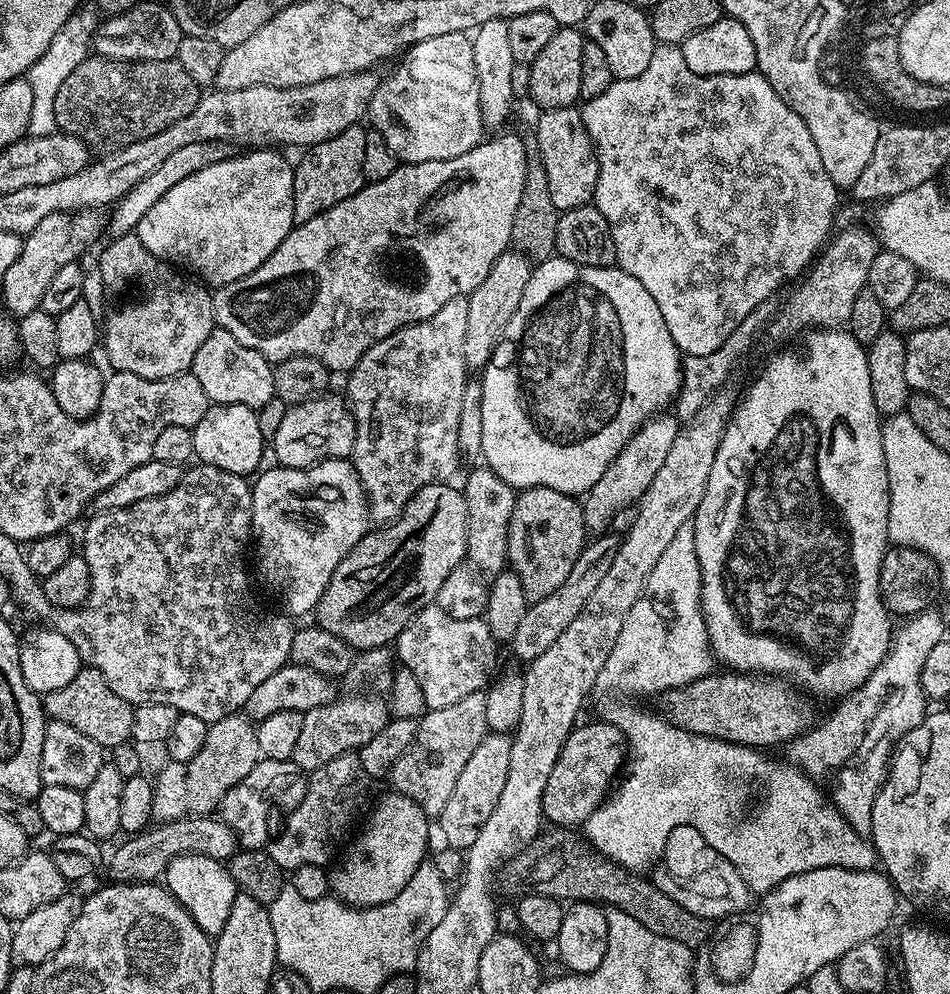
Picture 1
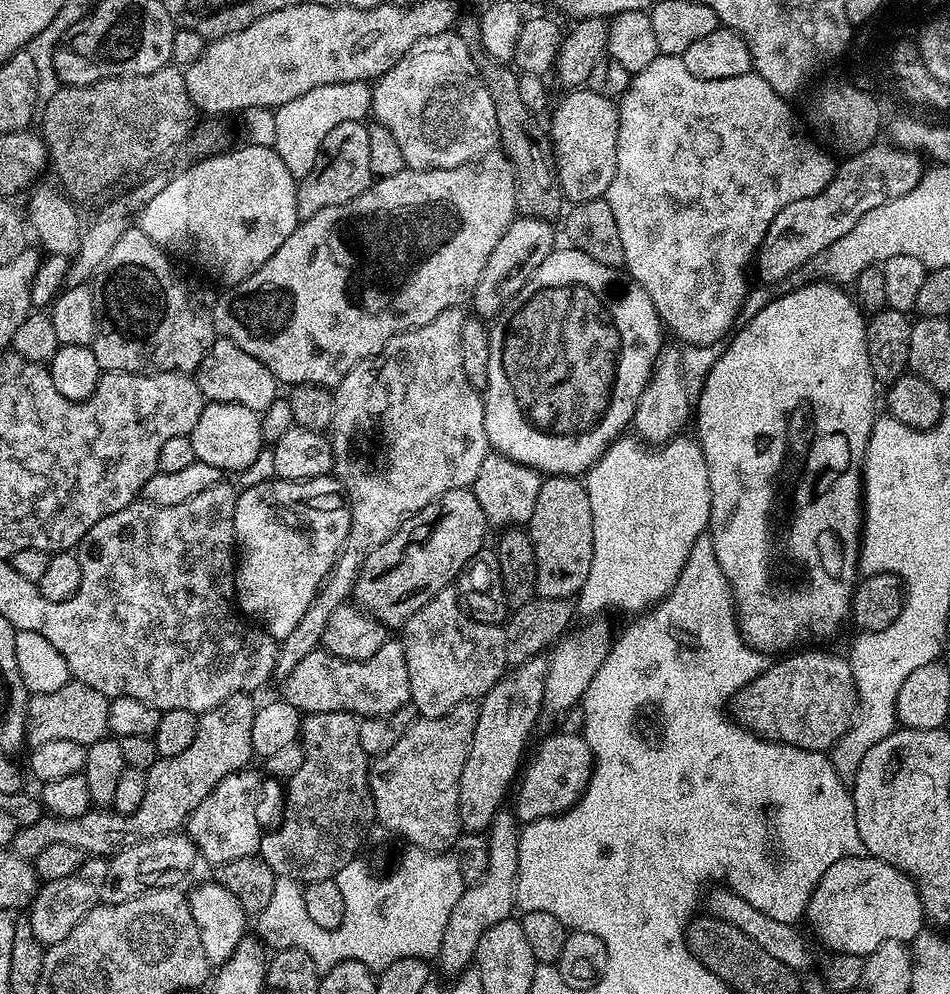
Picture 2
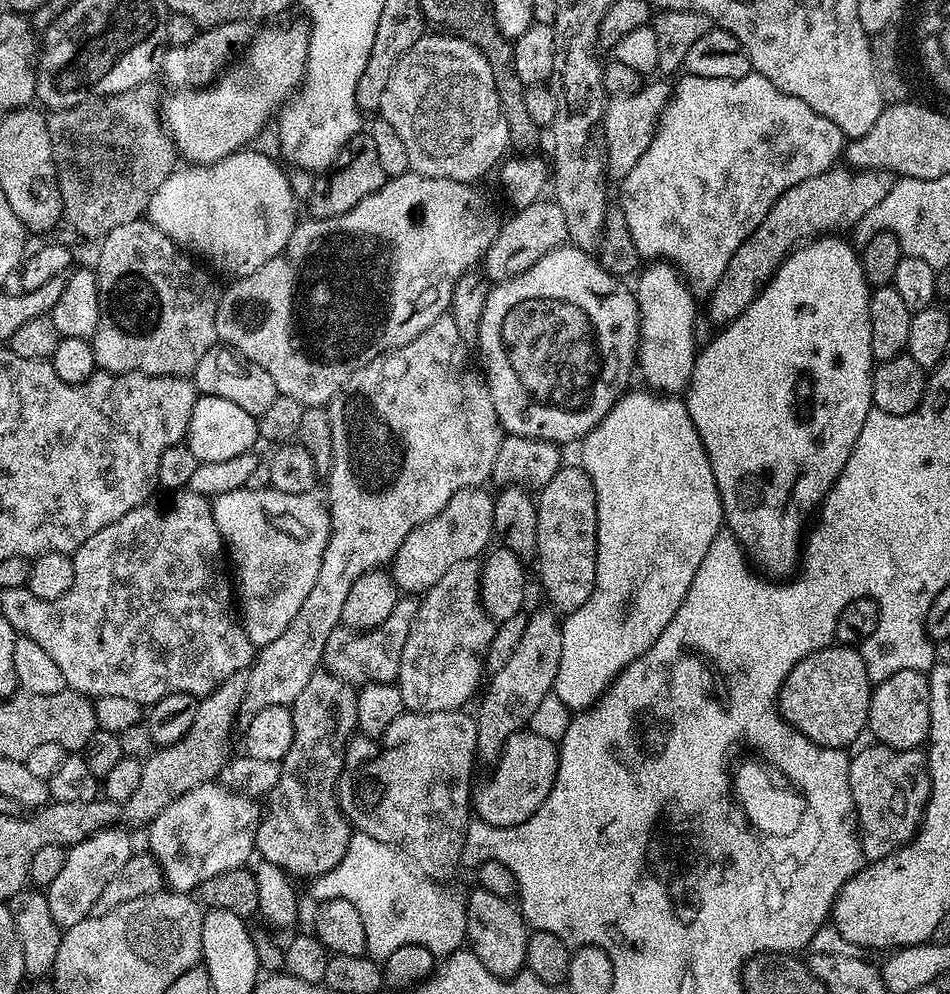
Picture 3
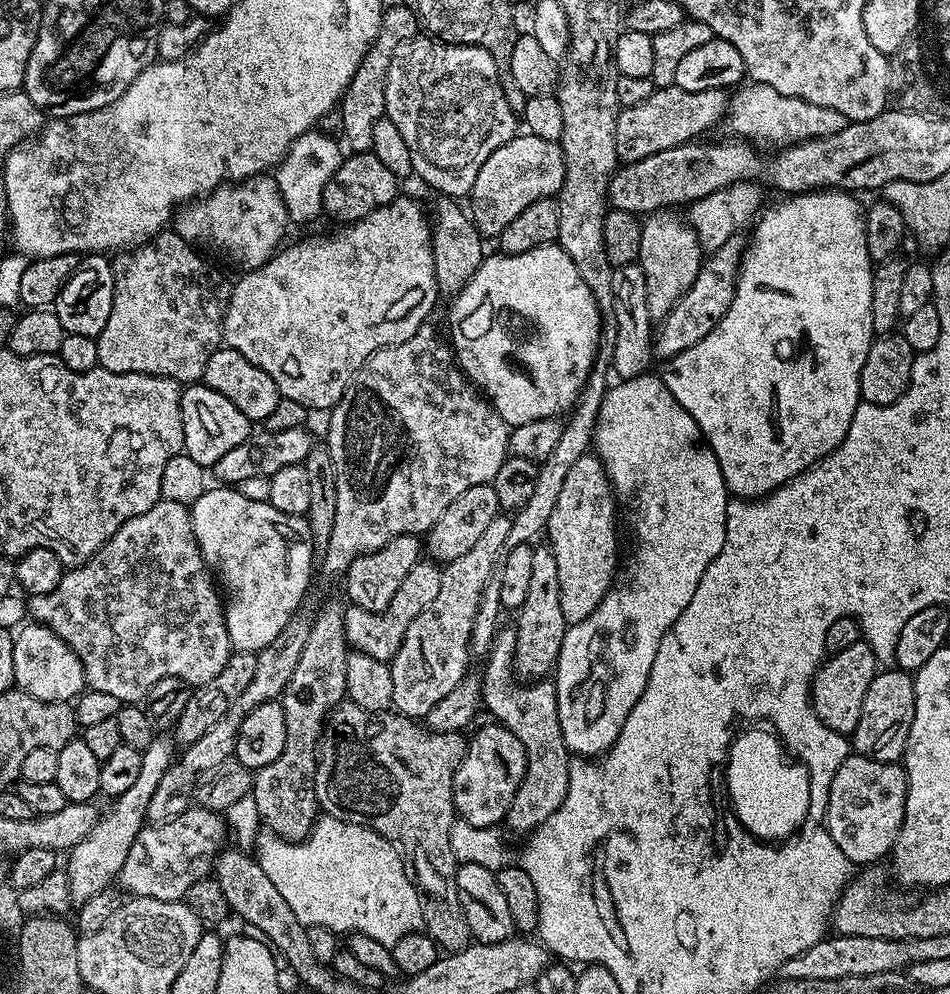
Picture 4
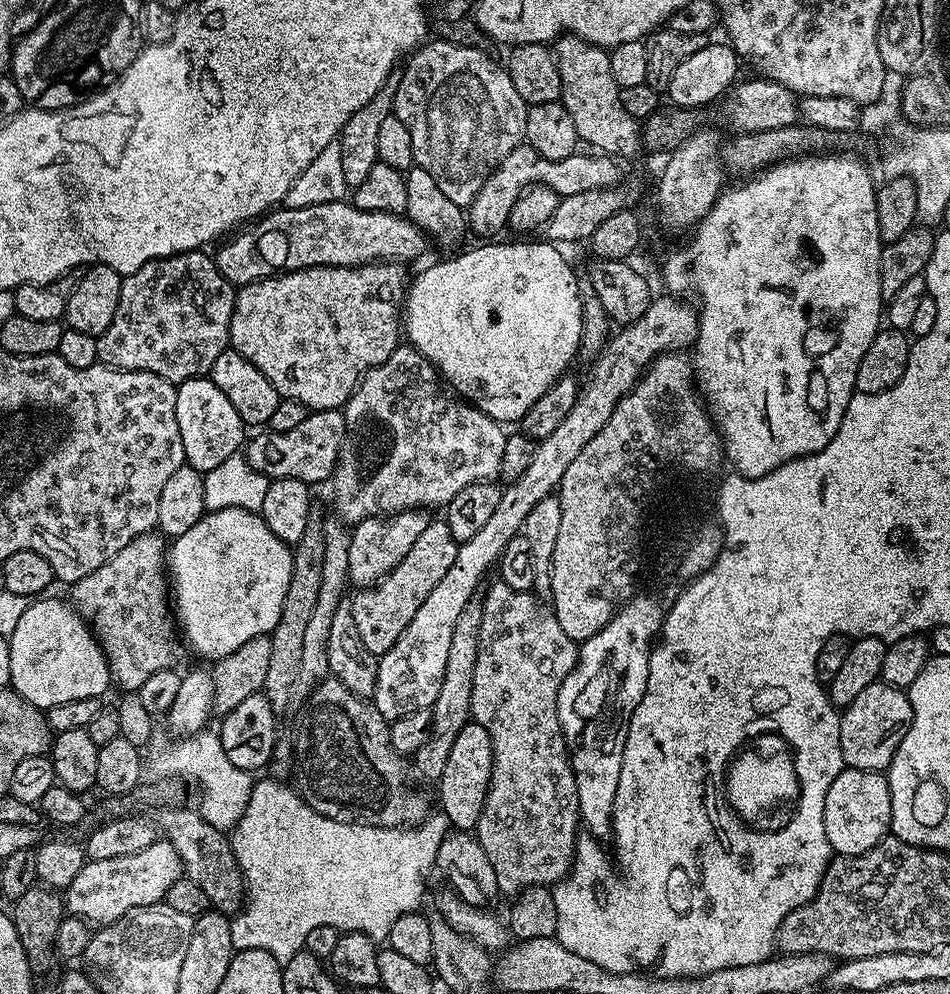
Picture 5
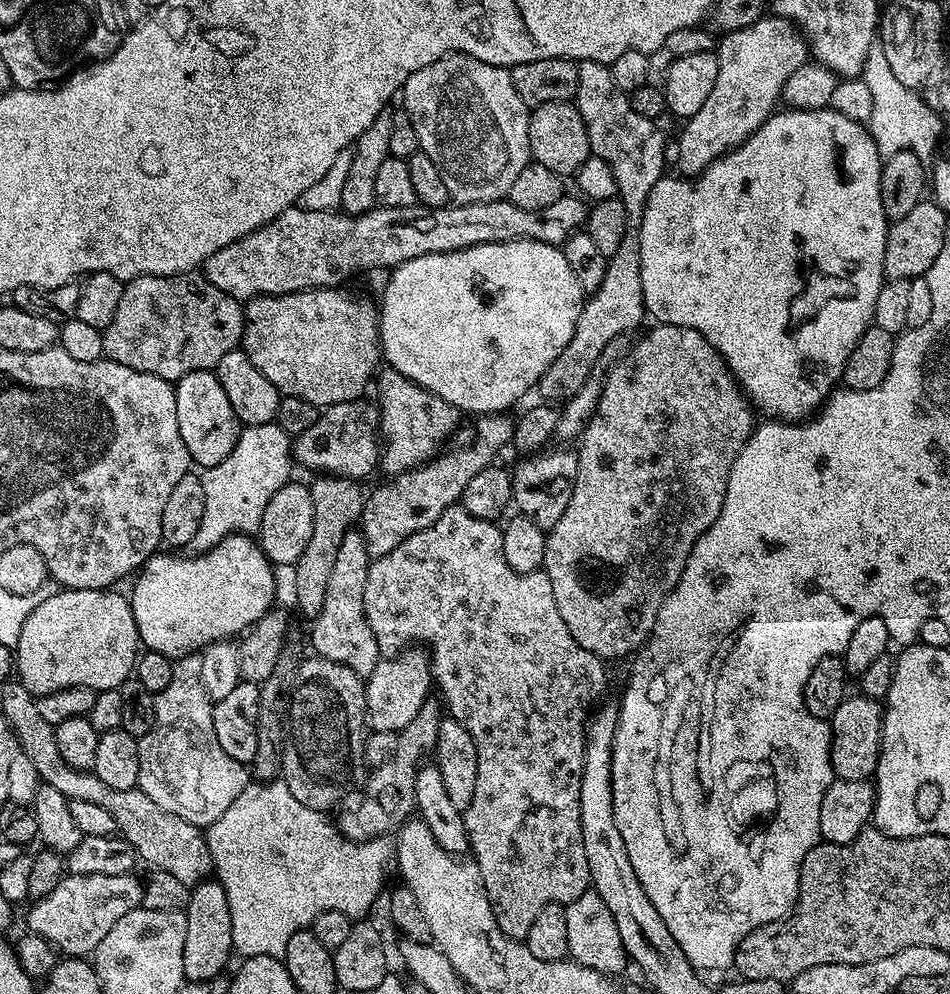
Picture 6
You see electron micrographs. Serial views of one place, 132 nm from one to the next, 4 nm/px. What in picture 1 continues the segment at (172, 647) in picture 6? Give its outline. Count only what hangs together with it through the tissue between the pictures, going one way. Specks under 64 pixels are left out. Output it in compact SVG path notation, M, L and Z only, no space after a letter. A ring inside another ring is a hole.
M344 458L322 460L309 468L271 467L251 485L254 548L256 544L260 572L280 595L283 611L299 618L315 613L338 562L369 531L368 497L355 468Z

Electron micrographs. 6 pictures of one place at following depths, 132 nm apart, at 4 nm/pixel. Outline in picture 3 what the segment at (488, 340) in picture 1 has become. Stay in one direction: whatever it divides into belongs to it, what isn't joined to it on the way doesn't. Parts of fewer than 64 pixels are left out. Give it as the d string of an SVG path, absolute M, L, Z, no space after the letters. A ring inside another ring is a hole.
M539 198L530 205L517 207L513 212L509 220L505 219L501 223L498 234L494 242L490 242L490 250L486 250L482 261L482 271L492 282L509 280L530 270L530 266L534 266L538 258L561 247L568 238L562 206L558 206L555 199Z

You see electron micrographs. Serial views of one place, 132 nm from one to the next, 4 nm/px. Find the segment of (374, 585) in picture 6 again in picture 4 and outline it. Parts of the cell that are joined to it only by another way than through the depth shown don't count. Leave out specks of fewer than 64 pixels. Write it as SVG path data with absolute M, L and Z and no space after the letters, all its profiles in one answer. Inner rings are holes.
M421 559L412 567L410 574L406 574L398 594L390 598L390 606L386 606L386 610L371 612L355 606L345 607L344 633L349 649L370 654L370 658L391 662L396 657L396 651L410 622L414 622L414 618L418 618L418 614L422 614L422 610L430 606L430 602L434 602L434 594L438 594L440 585L440 573L441 569L431 559ZM504 626L492 639L492 651L486 657L488 666L482 671L483 707L493 721L510 730L525 746L526 770L513 804L508 810L507 826L516 832L530 834L539 824L546 822L550 814L562 806L570 782L570 750L562 738L562 726L558 722L556 685L545 678L535 682L521 682L514 675L512 659L516 653L516 629Z

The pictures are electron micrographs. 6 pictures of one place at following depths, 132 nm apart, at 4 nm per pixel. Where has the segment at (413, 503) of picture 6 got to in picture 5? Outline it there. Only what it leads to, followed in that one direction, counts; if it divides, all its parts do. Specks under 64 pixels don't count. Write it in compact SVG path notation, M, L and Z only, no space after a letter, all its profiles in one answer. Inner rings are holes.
M411 508L405 512L396 512L390 517L371 516L368 520L361 520L351 529L350 538L350 570L348 579L357 589L371 588L386 574L406 558L410 546L418 542L418 534L426 530L430 516L427 511Z

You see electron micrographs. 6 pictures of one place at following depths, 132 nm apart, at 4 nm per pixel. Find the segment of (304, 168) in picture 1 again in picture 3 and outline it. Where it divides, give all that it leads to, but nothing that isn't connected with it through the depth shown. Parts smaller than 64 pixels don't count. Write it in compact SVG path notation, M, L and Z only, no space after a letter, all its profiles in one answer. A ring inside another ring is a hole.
M371 134L355 136L350 138L350 142L346 142L346 146L338 154L338 158L334 158L328 171L313 179L306 207L317 220L341 216L346 214L346 210L354 210L354 206L358 206L362 198L374 194L374 190L384 185L385 179L382 161L378 158L378 149L374 146L374 138Z

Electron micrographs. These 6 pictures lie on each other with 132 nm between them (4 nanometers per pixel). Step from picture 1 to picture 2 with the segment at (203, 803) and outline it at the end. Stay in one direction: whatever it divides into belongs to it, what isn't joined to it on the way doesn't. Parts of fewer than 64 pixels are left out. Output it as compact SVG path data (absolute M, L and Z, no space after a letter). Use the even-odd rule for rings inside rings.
M235 692L209 712L199 713L198 734L194 734L194 742L190 742L182 754L174 754L174 758L159 757L154 766L148 768L146 794L142 806L138 806L134 814L124 816L111 810L93 810L82 814L82 818L58 818L46 814L34 822L34 826L17 827L11 851L32 862L42 850L46 850L46 846L63 842L66 846L78 846L78 850L89 857L111 858L124 848L155 836L165 836L187 825L189 814L199 806L202 798L206 798L206 794L210 794L210 790L214 790L214 786L218 786L218 782L222 782L222 778L226 778L226 774L249 767L248 759L254 756L250 729L254 726L258 707L257 701L252 699L249 693Z

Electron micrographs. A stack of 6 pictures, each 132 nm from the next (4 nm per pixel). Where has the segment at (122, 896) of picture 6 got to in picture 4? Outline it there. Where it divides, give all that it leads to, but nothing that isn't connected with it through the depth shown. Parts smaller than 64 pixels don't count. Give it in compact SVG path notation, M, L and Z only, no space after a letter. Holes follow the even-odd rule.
M190 806L170 822L148 824L140 831L138 838L134 838L134 846L130 846L130 854L126 854L126 860L122 862L118 884L120 882L126 891L132 892L128 894L133 897L183 901L186 890L190 890L194 882L205 879L213 871L216 857L220 855L228 839L228 825L221 813L211 812L199 806Z

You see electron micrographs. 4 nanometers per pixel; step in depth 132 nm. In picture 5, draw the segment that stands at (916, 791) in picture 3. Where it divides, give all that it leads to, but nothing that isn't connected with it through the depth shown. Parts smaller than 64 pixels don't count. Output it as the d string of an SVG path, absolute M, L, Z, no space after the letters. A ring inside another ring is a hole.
M845 766L838 778L830 782L830 790L826 790L824 825L826 838L837 856L866 854L866 850L878 846L878 842L889 835L892 826L887 775L884 772L854 770Z

